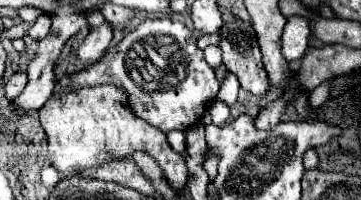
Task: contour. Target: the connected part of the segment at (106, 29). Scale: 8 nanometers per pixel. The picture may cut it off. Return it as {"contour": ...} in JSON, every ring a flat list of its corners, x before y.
{"contour":[[108,22,100,24,98,28,92,28,90,34,84,38,82,46,78,48,78,58,84,58,88,64,94,64,98,62,106,48,110,46,110,40,112,40,112,26]]}

